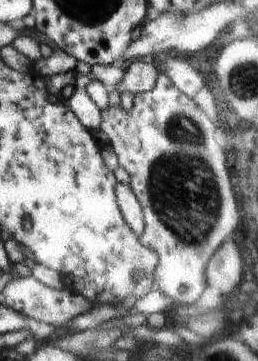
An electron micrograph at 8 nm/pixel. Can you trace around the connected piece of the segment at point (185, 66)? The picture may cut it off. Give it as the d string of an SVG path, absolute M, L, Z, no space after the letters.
M170 57L166 62L166 73L170 75L171 80L182 90L186 91L191 98L197 98L197 94L207 86L205 76L187 60Z

